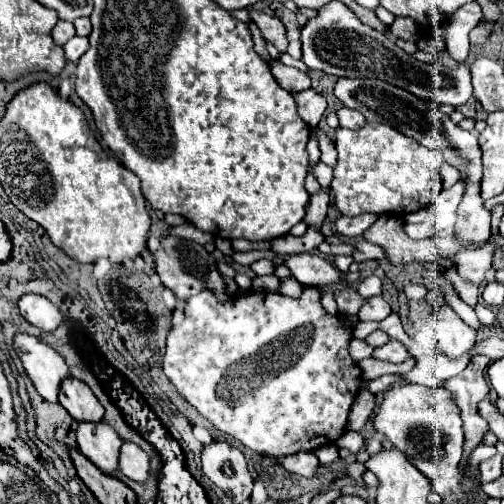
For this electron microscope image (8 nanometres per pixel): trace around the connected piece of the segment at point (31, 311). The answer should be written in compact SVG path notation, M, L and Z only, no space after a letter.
M23 294L19 298L17 306L21 310L21 316L29 324L37 326L43 332L51 332L51 330L55 330L63 322L63 316L61 316L59 308L53 302L49 302L45 296Z

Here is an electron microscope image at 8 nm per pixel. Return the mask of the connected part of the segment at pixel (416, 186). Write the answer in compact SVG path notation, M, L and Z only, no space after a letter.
M367 122L361 130L347 130L337 128L335 136L337 146L337 162L333 166L333 180L329 184L329 190L335 194L335 210L343 216L357 216L365 212L373 214L411 214L425 206L429 206L435 196L441 192L441 174L437 154L413 138L393 130L391 126L379 124L379 122Z

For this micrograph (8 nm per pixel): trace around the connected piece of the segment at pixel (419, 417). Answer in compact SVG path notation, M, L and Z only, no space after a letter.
M395 384L391 386L385 396L383 402L377 410L377 414L373 416L373 428L375 432L383 434L393 448L401 450L409 462L413 466L417 466L417 470L421 470L421 474L425 474L431 482L431 488L439 494L439 496L447 496L451 492L457 490L461 474L459 474L459 460L463 454L463 434L461 434L461 418L459 418L459 408L453 400L453 394L441 386L441 388L427 388L427 386L419 386L419 384Z

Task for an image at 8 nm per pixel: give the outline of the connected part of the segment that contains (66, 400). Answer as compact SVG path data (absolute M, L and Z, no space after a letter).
M65 378L59 388L59 404L77 420L77 422L99 422L103 420L103 406L91 392L91 388L79 378Z

